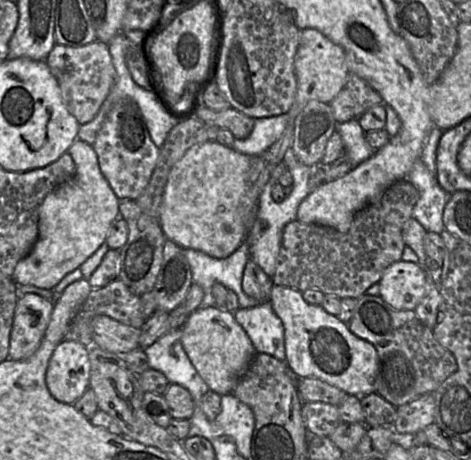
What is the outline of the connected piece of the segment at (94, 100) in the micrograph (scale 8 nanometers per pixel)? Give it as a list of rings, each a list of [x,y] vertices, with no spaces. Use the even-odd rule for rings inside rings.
[[[94,41],[77,48],[56,44],[46,58],[46,63],[59,84],[69,112],[80,125],[92,121],[116,80],[108,44]]]

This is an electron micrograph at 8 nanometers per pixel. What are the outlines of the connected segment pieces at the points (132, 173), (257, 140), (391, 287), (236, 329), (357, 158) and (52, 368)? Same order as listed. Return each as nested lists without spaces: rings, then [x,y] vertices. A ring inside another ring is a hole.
[[[121,99],[108,112],[92,145],[100,170],[119,200],[136,200],[148,185],[159,157],[137,104]]]
[[[287,113],[255,119],[251,134],[246,139],[235,139],[232,149],[245,155],[260,155],[281,137],[287,122]]]
[[[397,261],[391,264],[383,273],[380,281],[380,297],[395,310],[415,310],[428,293],[428,284],[432,276],[418,263]]]
[[[219,307],[198,308],[181,327],[181,343],[188,358],[208,388],[219,395],[232,394],[257,354],[233,313]]]
[[[352,119],[344,123],[337,123],[337,131],[345,146],[345,153],[348,155],[352,167],[359,165],[372,157],[376,150],[372,148],[365,139],[365,131],[358,123],[358,119]]]
[[[63,340],[55,349],[46,371],[46,385],[59,402],[74,404],[90,388],[88,347]]]

